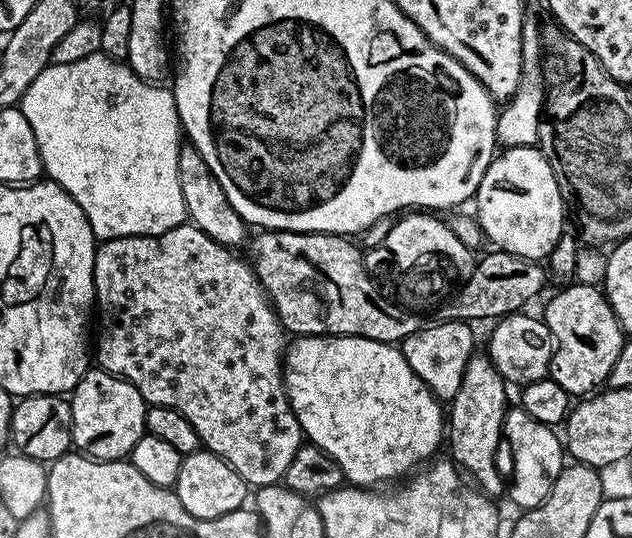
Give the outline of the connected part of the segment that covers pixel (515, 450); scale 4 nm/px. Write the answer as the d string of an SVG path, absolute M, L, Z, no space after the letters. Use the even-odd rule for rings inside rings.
M513 406L504 415L503 442L506 444L506 455L512 458L512 472L506 475L506 495L519 509L542 505L554 489L554 481L564 472L566 466L566 447L561 436L542 421L534 421L524 408Z

